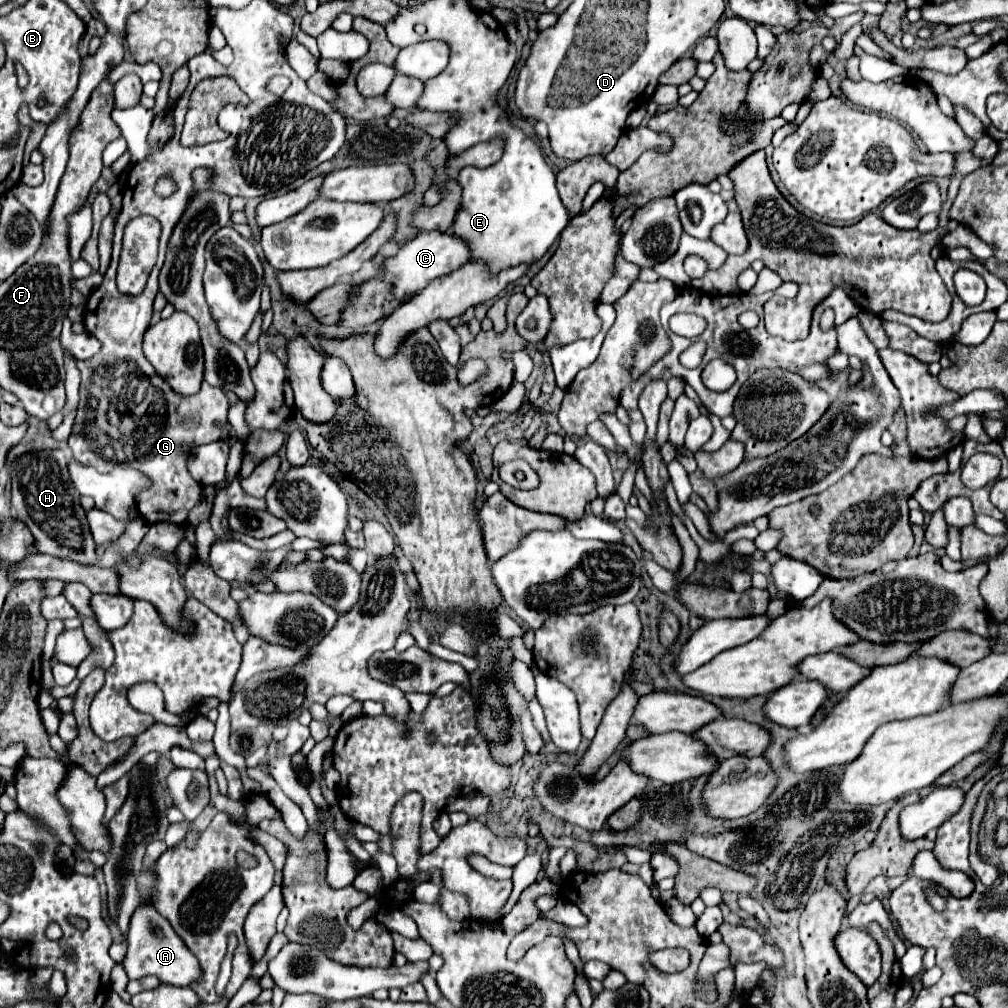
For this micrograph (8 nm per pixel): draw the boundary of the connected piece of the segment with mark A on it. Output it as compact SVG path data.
M148 903L136 907L126 941L128 941L128 953L122 963L130 979L142 979L146 975L154 975L162 983L188 987L200 975L198 959L188 951L184 941L174 933L170 923Z

